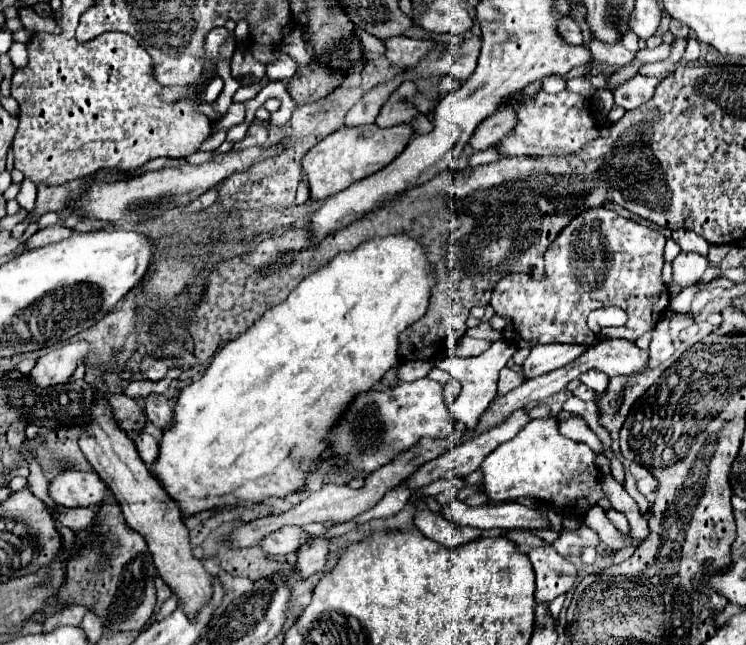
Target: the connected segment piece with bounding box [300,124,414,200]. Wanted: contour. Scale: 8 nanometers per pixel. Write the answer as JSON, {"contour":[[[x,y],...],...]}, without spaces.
{"contour":[[[368,124],[352,130],[342,128],[342,130],[336,130],[336,134],[330,134],[328,138],[320,140],[300,160],[302,174],[310,188],[310,200],[324,200],[336,192],[346,190],[350,184],[360,182],[366,176],[386,168],[406,148],[412,136],[414,136],[412,128],[404,124],[398,124],[392,128],[378,128],[374,124]]]}

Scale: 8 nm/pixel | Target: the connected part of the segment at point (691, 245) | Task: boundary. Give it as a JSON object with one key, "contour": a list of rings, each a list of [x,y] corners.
{"contour":[[[686,228],[674,230],[674,232],[672,232],[672,240],[674,240],[684,252],[698,252],[698,254],[702,254],[702,256],[706,256],[706,254],[708,254],[708,248],[710,248],[710,244],[708,244],[702,236],[698,236],[696,232],[686,230]]]}

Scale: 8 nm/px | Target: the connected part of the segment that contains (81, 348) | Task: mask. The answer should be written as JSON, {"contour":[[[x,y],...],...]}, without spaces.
{"contour":[[[86,340],[70,342],[62,348],[50,350],[42,358],[38,358],[30,376],[40,386],[64,384],[72,376],[72,372],[76,370],[78,362],[88,356],[88,352],[90,352],[90,344]]]}

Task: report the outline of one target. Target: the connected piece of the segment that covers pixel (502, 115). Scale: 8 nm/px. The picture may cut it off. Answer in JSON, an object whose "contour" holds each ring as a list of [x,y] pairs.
{"contour":[[[512,106],[500,108],[494,116],[490,116],[488,120],[484,120],[476,130],[470,146],[474,150],[486,150],[492,146],[498,146],[502,142],[504,136],[508,136],[514,128],[516,128],[518,116],[516,110]]]}

